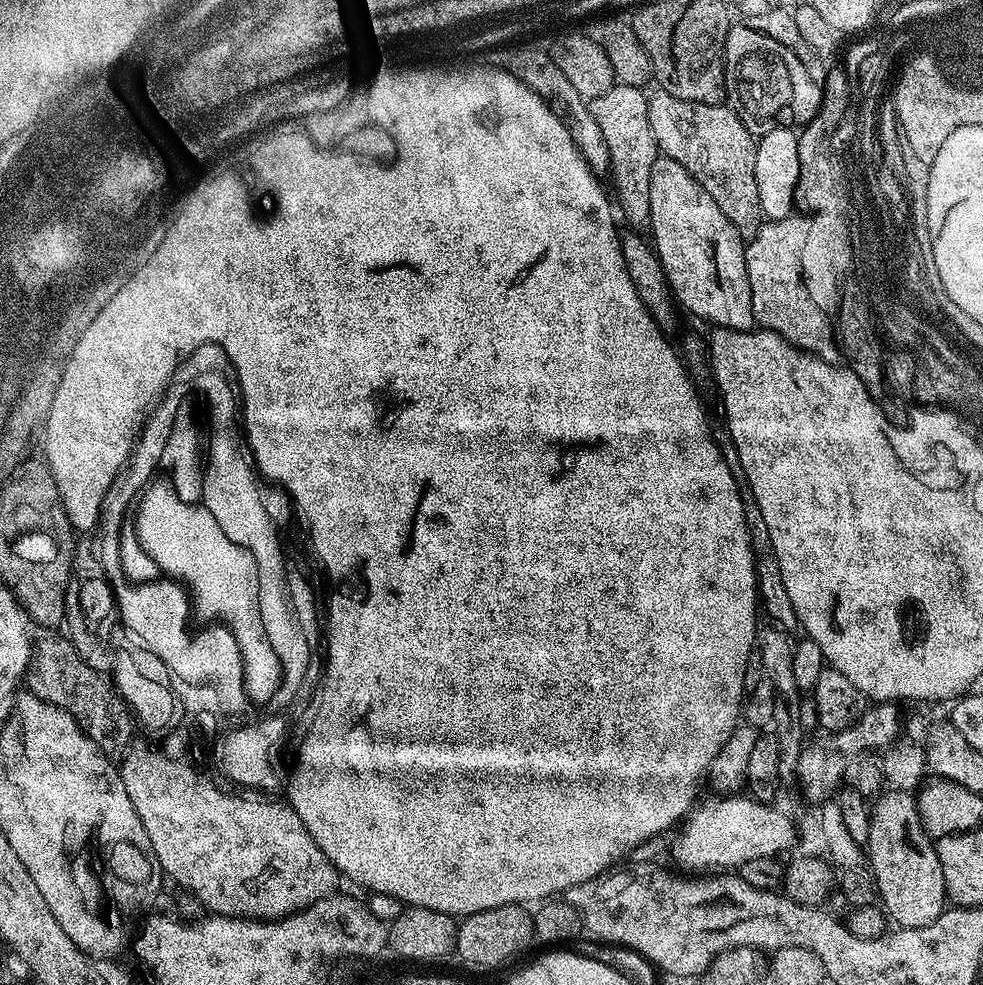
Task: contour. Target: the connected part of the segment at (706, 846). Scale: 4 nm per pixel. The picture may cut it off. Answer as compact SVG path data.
M720 798L717 804L706 803L700 810L699 808L687 819L686 830L677 839L676 855L679 860L688 868L694 868L696 872L705 870L732 870L737 866L750 862L751 860L763 860L775 857L775 852L791 853L792 847L796 844L796 828L792 825L792 820L784 812L775 812L768 808L767 803L755 798L740 800L744 798Z

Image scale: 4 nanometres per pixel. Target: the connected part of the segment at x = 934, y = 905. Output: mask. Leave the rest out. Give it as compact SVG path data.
M884 790L876 797L868 817L870 834L866 864L876 881L879 903L887 919L891 923L893 920L893 925L902 928L930 926L946 907L942 866L938 862L935 843L929 840L920 823L920 810L911 791Z

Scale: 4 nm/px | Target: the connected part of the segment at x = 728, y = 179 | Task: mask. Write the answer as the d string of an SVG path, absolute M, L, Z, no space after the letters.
M656 90L647 99L650 127L659 151L674 158L718 202L718 210L730 218L741 240L754 239L766 223L762 202L758 202L758 178L754 178L757 137L724 104L683 100L663 90Z

